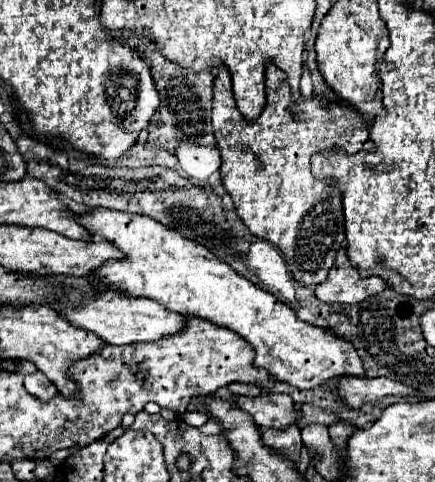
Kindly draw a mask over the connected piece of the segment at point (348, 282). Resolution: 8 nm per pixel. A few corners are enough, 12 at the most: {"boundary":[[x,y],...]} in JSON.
{"boundary":[[346,250],[326,282],[320,302],[358,304],[386,288],[378,276],[360,278]]}

